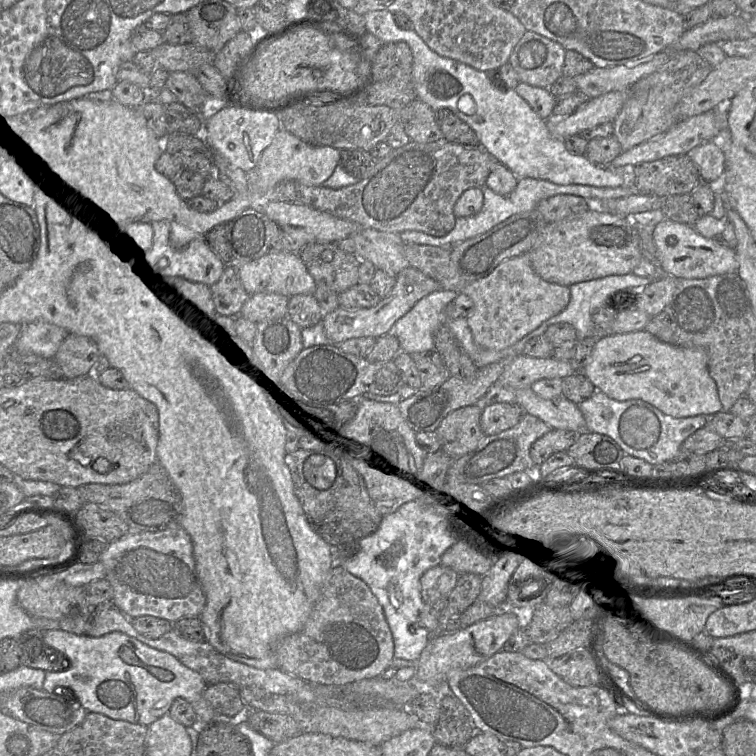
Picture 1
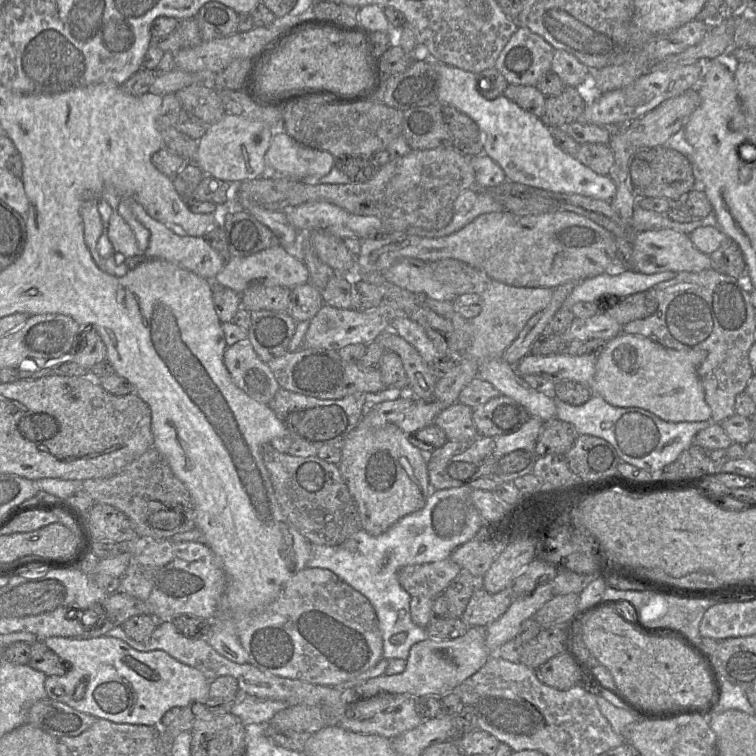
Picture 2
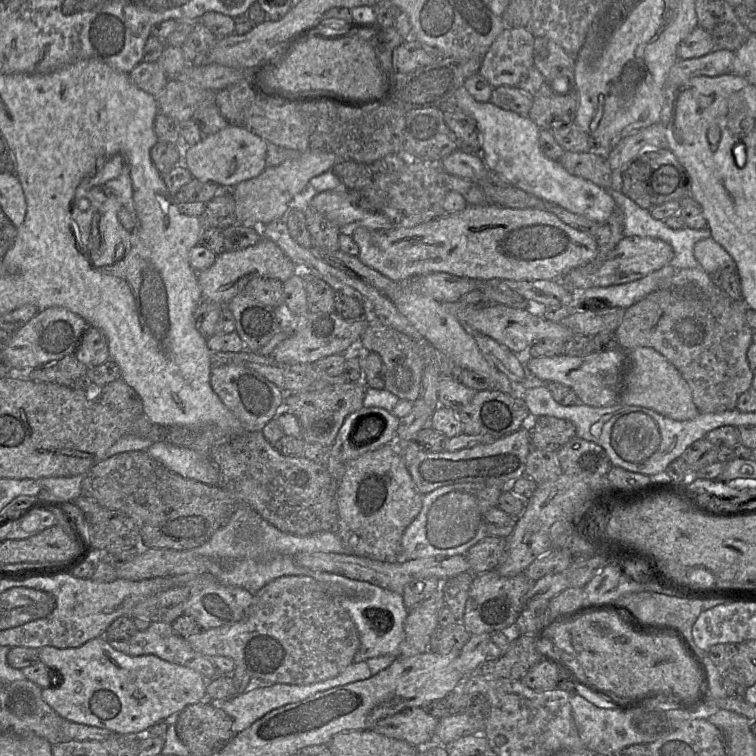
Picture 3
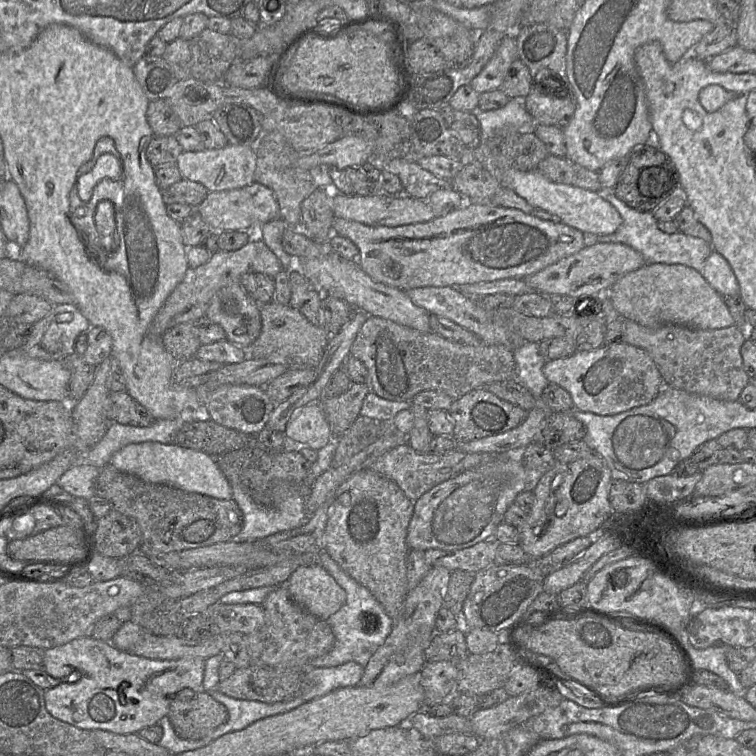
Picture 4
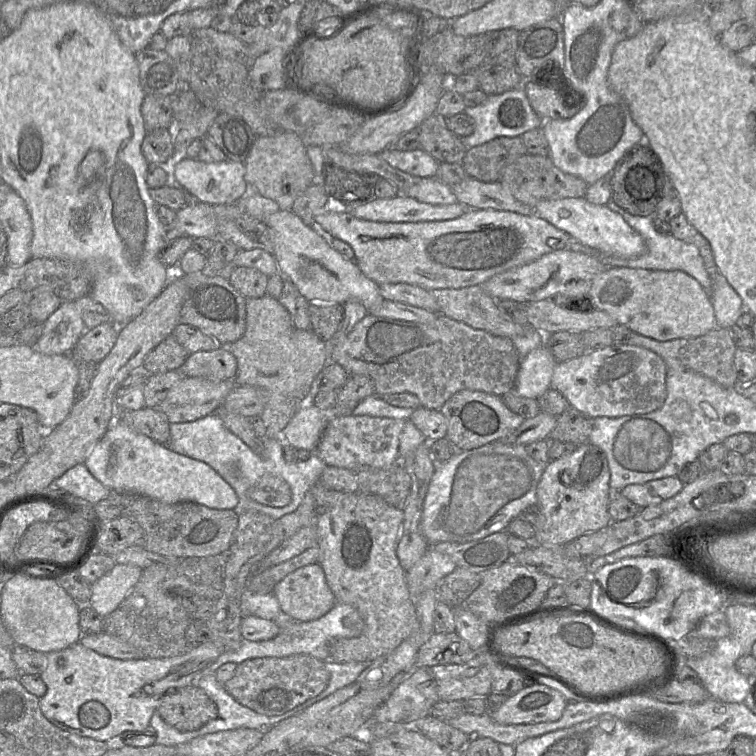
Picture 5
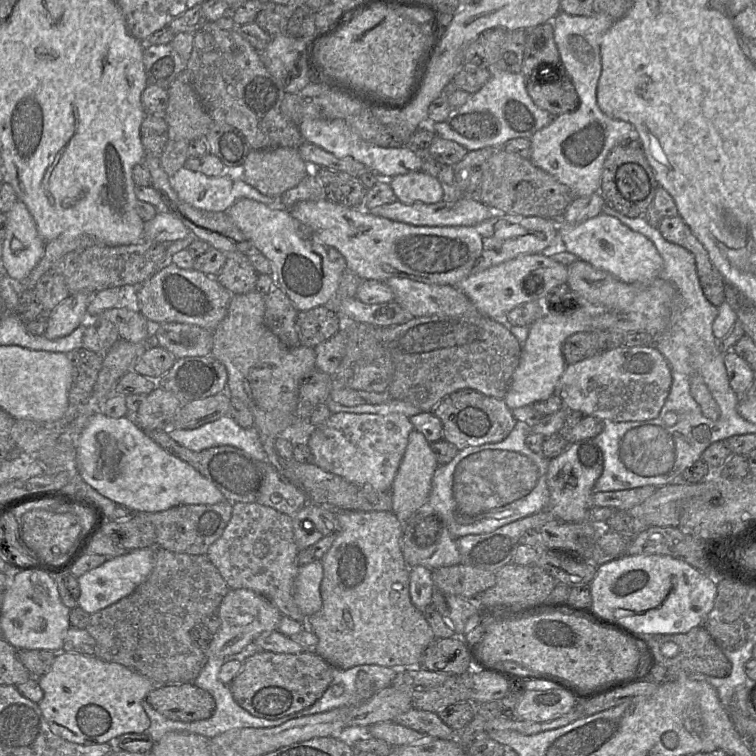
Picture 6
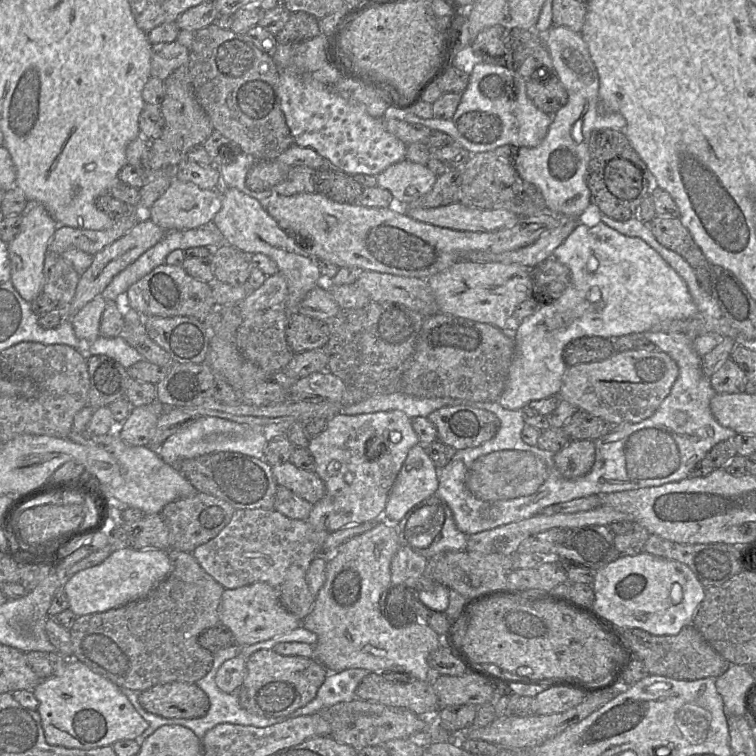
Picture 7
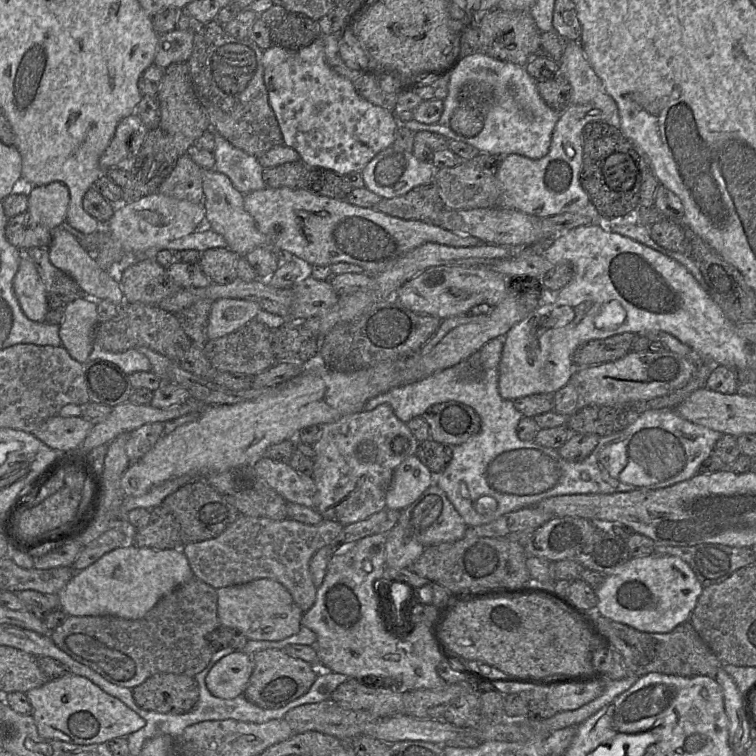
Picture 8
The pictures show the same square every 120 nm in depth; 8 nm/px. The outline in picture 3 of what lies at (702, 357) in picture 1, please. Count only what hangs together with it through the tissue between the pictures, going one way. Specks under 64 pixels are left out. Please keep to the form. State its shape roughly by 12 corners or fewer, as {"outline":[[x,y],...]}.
{"outline":[[650,347],[627,351],[620,403],[699,415],[688,383]]}

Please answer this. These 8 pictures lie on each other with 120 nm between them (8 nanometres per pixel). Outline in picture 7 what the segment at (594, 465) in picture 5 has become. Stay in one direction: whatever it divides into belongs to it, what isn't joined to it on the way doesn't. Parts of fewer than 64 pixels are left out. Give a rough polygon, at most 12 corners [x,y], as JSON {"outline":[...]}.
{"outline":[[570,440],[554,454],[563,477],[574,479],[591,470],[593,440]]}

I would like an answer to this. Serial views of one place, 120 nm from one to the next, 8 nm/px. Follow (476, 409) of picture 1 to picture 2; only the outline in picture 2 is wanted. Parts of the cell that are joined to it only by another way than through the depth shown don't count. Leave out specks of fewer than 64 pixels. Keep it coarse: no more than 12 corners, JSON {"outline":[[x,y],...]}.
{"outline":[[456,402],[433,424],[449,441],[477,438],[471,407]]}

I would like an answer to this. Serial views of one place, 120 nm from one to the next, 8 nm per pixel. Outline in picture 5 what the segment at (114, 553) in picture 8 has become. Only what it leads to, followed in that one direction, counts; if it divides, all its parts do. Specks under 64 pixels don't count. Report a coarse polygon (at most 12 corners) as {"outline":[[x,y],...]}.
{"outline":[[116,563],[91,583],[88,605],[112,612],[139,580],[142,568]]}

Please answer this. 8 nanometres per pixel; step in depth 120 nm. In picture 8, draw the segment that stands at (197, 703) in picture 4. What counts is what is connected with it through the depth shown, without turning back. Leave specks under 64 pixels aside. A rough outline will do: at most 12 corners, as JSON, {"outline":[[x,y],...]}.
{"outline":[[156,673],[132,688],[137,705],[182,714],[198,702],[192,676]]}

